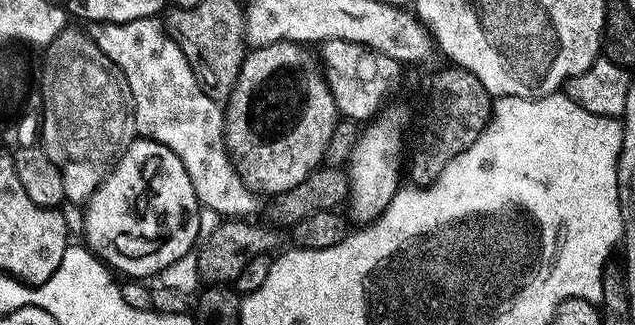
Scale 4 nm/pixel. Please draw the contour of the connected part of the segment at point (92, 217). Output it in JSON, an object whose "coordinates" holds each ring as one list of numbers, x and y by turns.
{"coordinates":[[135,139,121,152,108,175,89,196,83,209,85,212,83,241,109,266,110,270,118,274,126,273,129,277,156,278,169,264,194,252,200,238,202,208,179,155,154,141]]}

